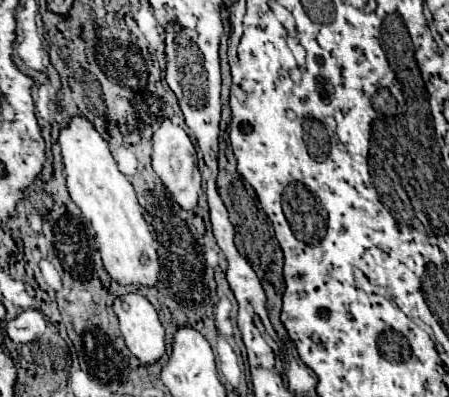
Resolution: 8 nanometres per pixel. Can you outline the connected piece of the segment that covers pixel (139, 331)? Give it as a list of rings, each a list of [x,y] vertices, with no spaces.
[[[139,292],[121,294],[113,302],[127,348],[141,362],[153,364],[165,352],[165,330],[153,304]]]

